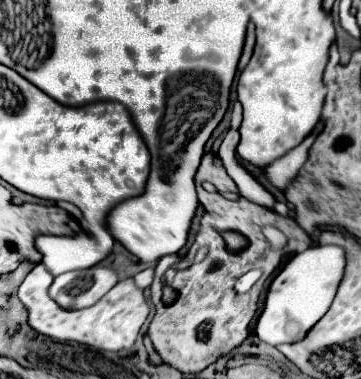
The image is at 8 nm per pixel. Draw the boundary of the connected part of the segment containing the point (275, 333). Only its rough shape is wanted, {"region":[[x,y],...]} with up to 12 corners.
{"region":[[311,246],[269,286],[257,336],[303,340],[329,310],[345,250]]}

